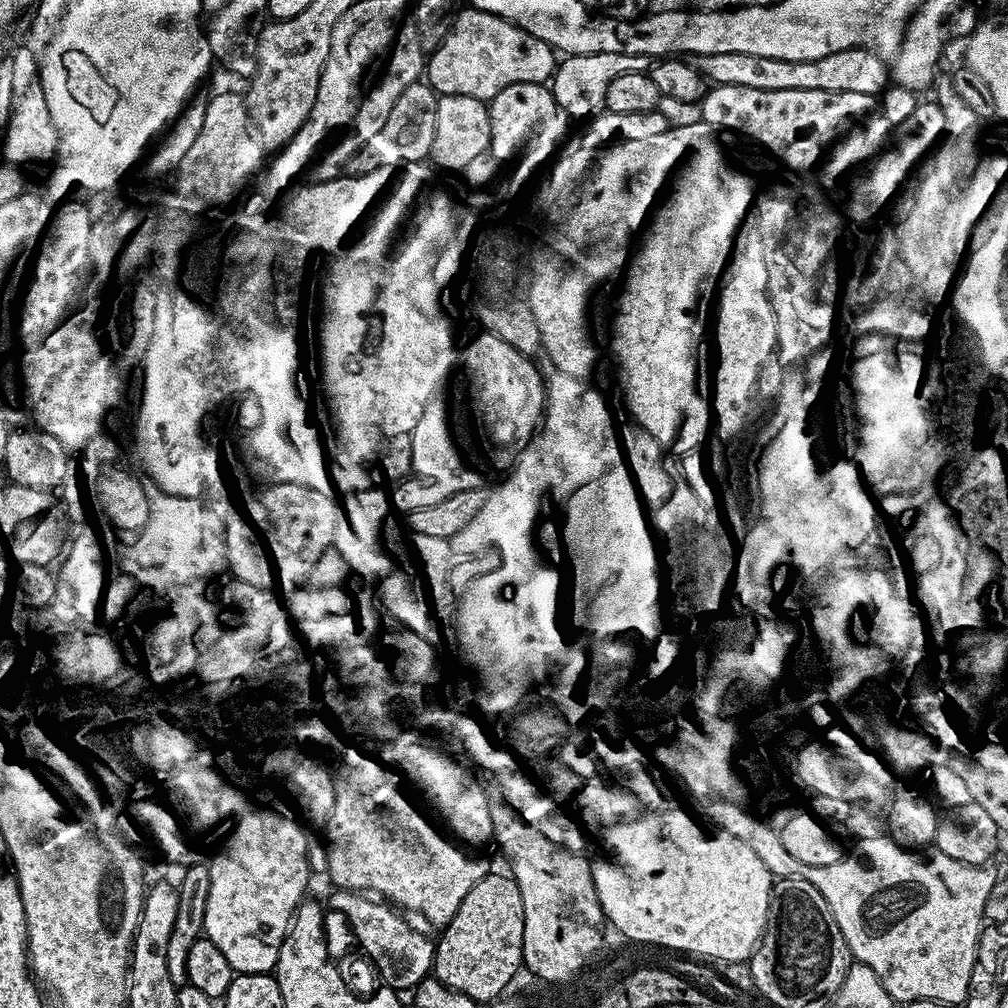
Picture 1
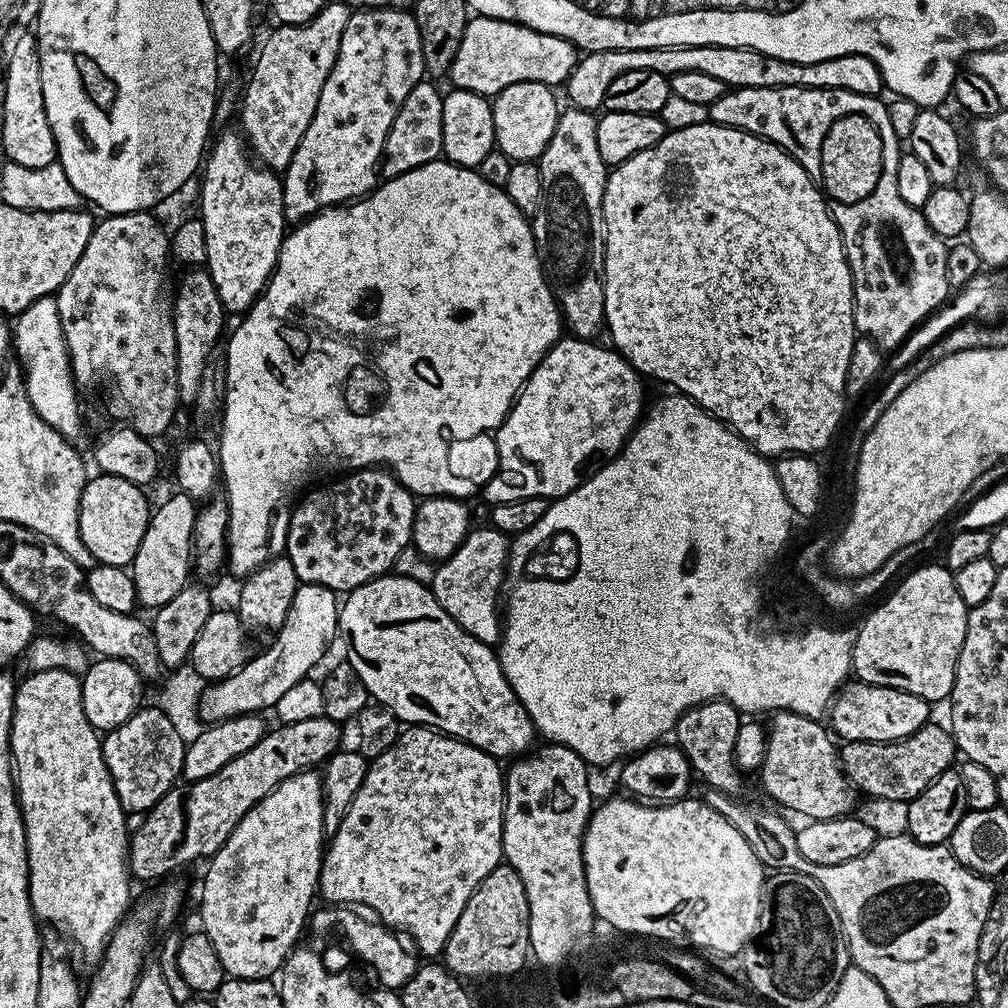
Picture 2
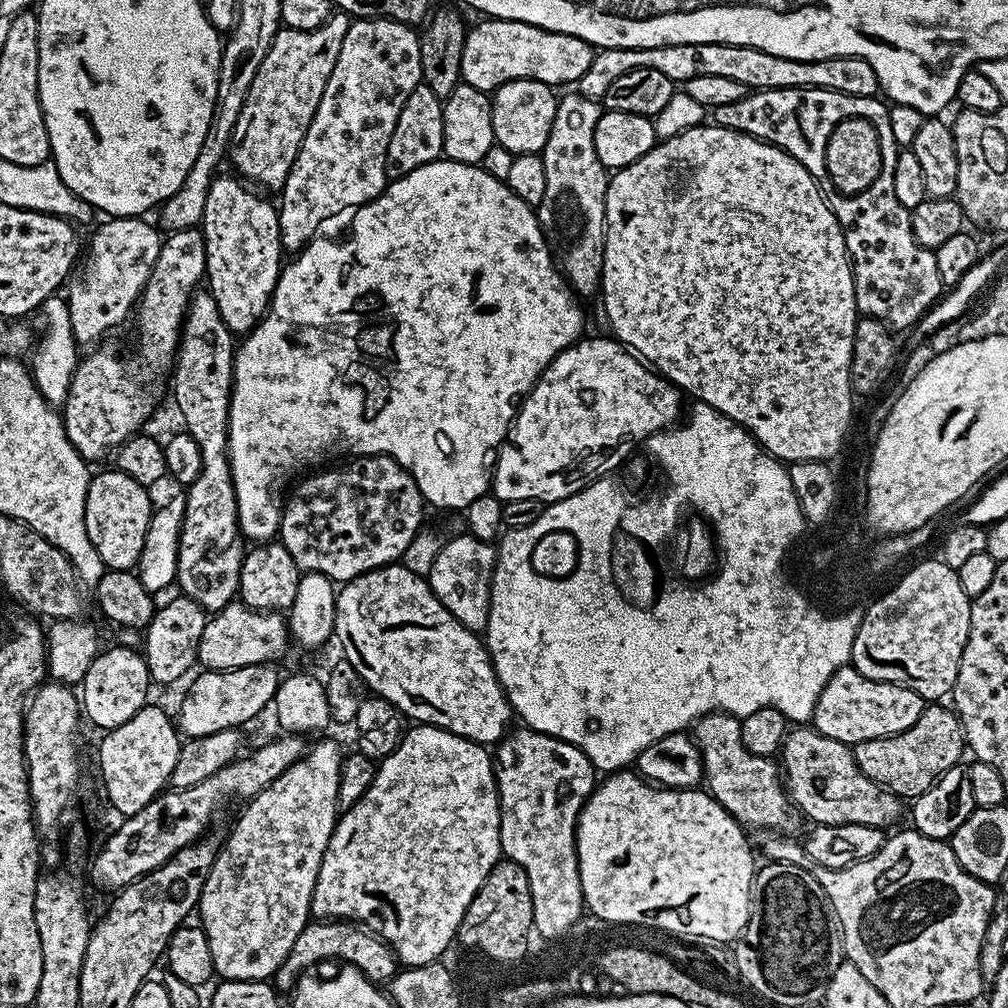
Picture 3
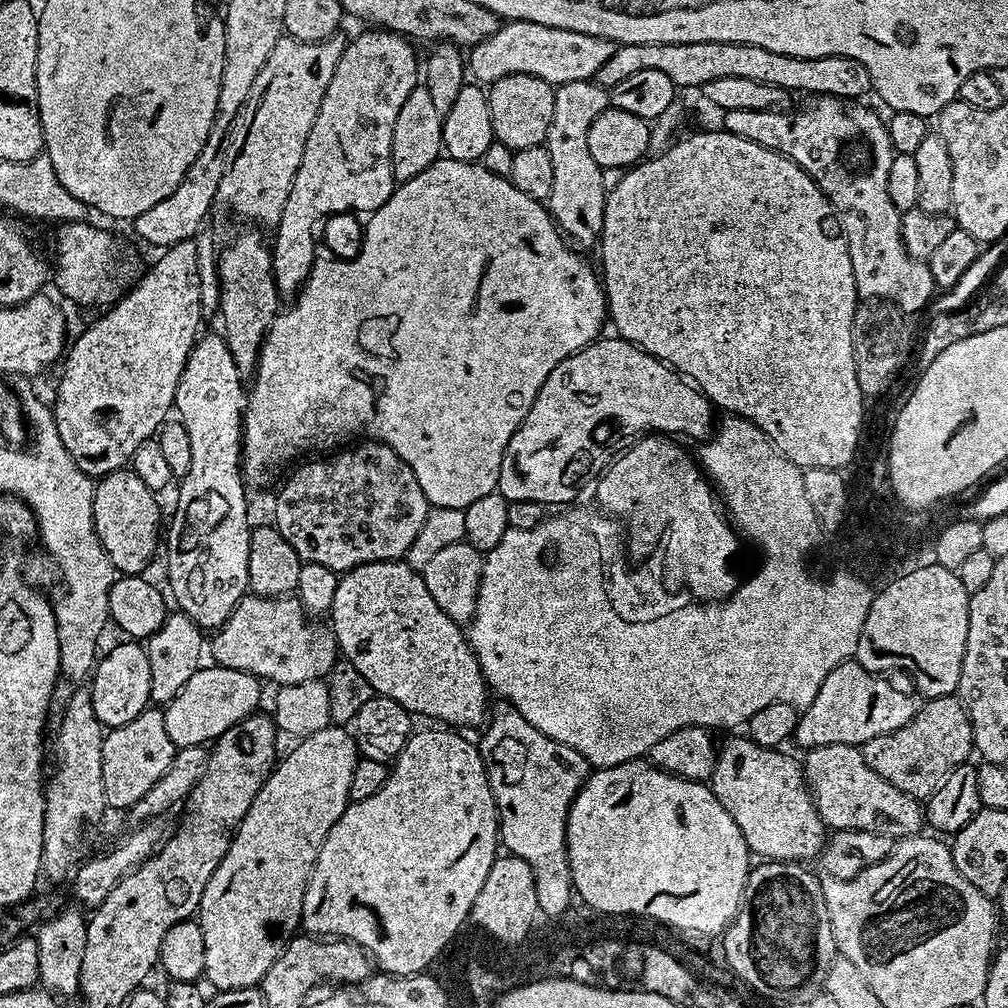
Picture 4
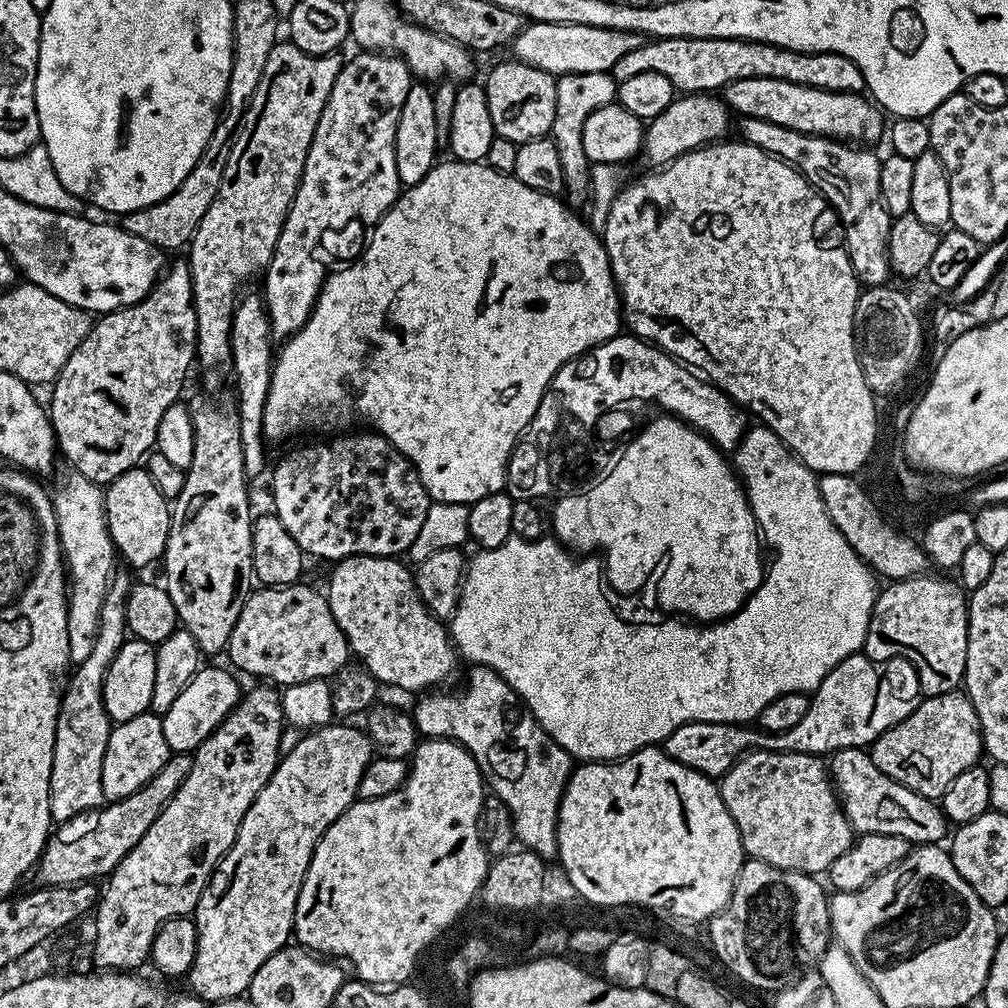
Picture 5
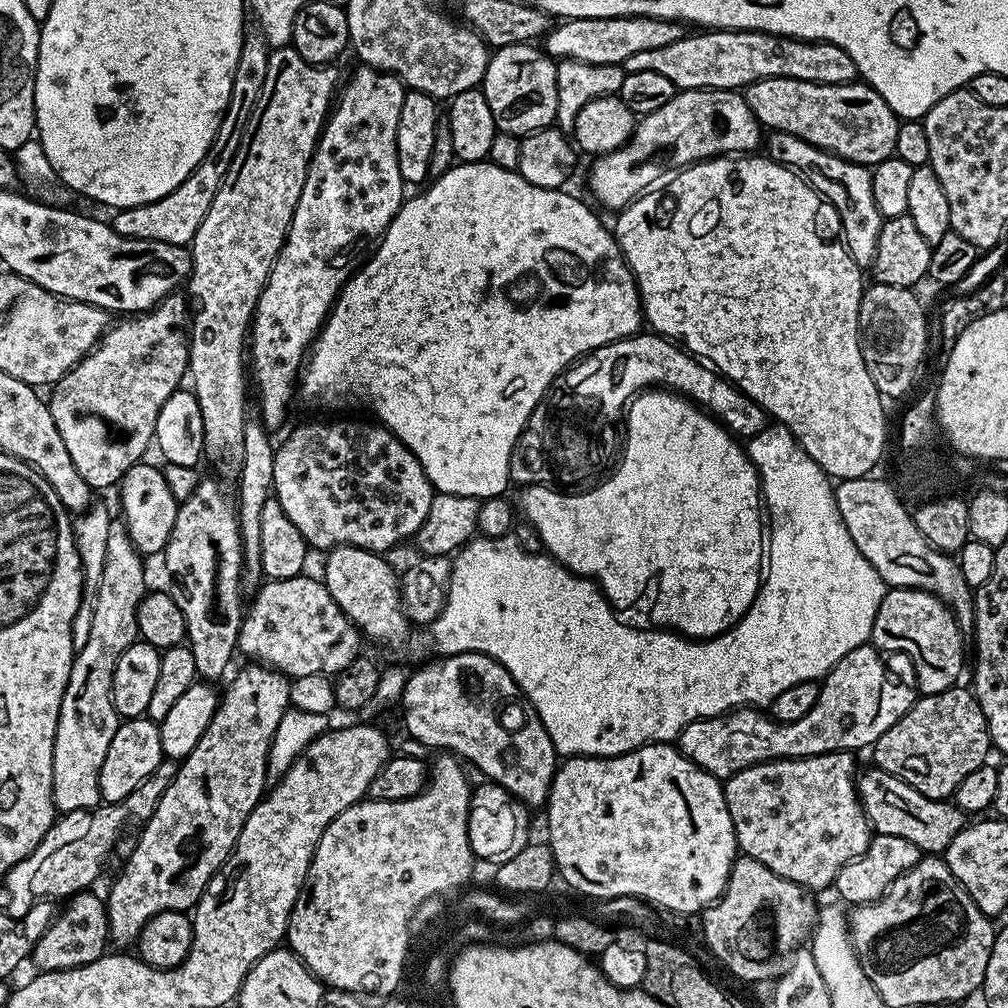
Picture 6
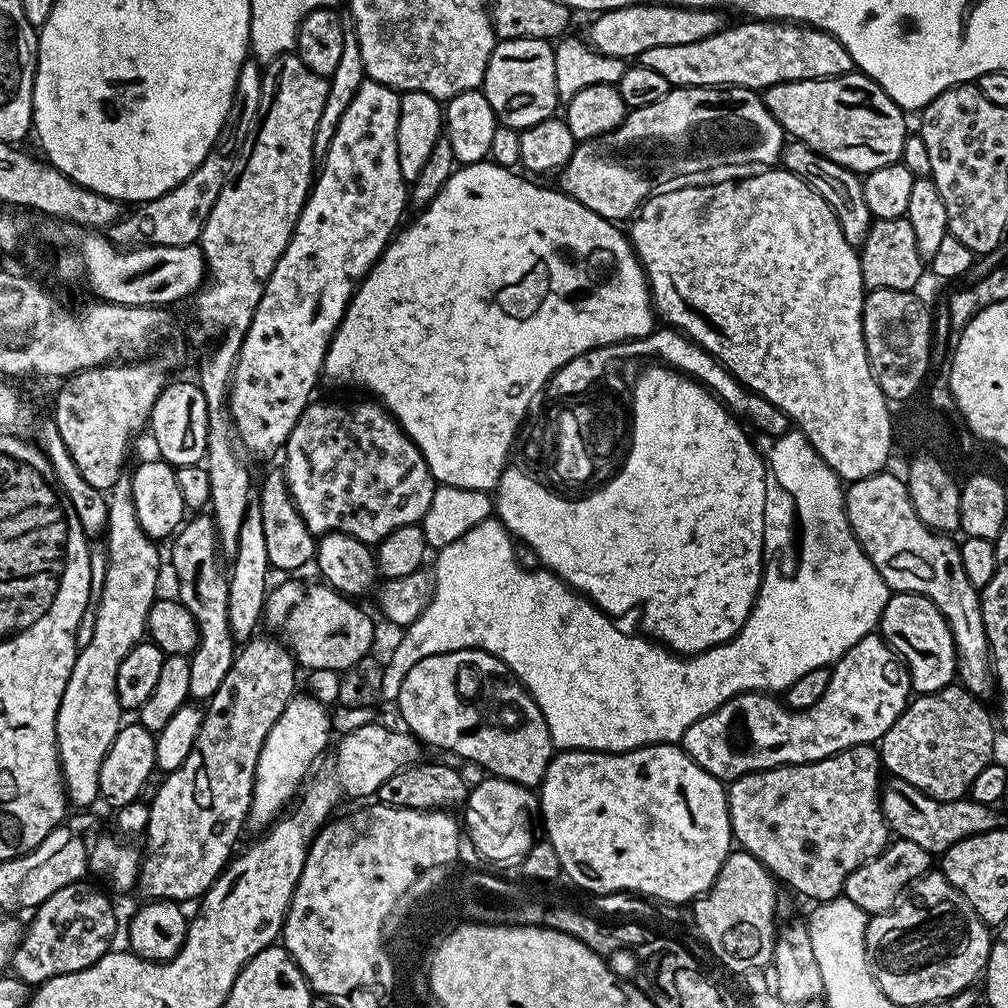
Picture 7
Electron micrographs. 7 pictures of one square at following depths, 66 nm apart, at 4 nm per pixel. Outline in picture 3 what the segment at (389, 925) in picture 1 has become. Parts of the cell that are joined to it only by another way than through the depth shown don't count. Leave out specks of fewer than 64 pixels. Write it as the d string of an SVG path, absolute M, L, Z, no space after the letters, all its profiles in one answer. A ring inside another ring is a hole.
M313 919L298 934L298 942L290 950L290 954L282 962L282 966L274 977L277 989L291 989L301 976L305 975L319 960L341 960L344 964L353 964L357 973L363 974L377 986L387 985L388 981L398 971L398 961L395 952L369 929L356 922L346 920Z

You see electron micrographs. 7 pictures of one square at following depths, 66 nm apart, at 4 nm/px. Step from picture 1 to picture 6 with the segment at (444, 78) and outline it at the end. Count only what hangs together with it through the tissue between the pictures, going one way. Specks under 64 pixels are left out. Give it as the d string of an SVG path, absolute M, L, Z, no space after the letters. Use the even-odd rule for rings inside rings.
M619 16L609 20L578 18L557 23L549 31L546 37L546 51L549 56L560 60L623 66L626 58L634 58L634 54L642 54L642 50L659 50L662 46L670 46L670 42L678 42L685 35L685 25L674 20L659 20L645 16Z

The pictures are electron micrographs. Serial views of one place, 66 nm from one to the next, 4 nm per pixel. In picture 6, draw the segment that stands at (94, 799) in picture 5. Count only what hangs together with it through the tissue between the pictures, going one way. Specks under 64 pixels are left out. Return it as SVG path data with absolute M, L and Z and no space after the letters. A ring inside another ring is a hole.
M120 522L109 523L106 562L102 570L102 578L94 589L96 600L91 601L90 638L86 638L86 646L75 649L70 666L70 678L66 682L66 690L62 694L62 706L58 714L58 730L52 751L52 801L56 804L57 813L86 812L101 803L102 762L106 762L106 750L110 750L110 741L113 740L122 722L122 717L114 710L112 701L114 666L118 666L118 658L122 658L125 650L138 640L136 621L138 606L150 588L147 578L144 577L144 564L146 564L145 557L141 556L132 539L128 537L127 527Z

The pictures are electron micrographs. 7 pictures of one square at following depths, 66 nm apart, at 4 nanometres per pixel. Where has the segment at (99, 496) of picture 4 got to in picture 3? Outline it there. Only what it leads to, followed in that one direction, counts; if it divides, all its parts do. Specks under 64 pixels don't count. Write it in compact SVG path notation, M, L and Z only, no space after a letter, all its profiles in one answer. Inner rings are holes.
M119 470L112 472L100 472L91 477L88 481L88 493L86 494L86 532L90 534L90 542L98 550L105 569L114 572L127 572L135 569L143 554L144 543L146 542L147 530L151 524L154 511L154 503L148 497L149 489L145 485L134 482L130 474Z

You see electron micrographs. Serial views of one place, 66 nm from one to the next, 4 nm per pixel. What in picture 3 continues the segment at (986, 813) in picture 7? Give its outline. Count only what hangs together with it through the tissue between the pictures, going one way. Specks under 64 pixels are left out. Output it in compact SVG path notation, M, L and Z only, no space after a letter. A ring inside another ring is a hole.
M796 726L788 733L782 749L782 775L788 797L798 809L801 817L809 816L813 825L817 824L861 824L887 829L900 816L901 797L889 792L883 784L875 784L862 770L858 770L858 762L854 758L849 745L838 742L834 738L826 738L811 726Z

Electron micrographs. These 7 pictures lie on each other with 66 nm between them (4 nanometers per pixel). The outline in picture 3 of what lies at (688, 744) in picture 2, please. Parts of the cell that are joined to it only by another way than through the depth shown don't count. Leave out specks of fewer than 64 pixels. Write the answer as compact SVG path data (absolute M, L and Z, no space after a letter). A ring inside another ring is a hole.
M731 711L703 716L691 725L690 735L704 757L703 783L707 791L740 825L753 830L795 833L798 812L784 786L781 765L773 758L758 758L758 754L750 754L750 750L742 746L740 720Z

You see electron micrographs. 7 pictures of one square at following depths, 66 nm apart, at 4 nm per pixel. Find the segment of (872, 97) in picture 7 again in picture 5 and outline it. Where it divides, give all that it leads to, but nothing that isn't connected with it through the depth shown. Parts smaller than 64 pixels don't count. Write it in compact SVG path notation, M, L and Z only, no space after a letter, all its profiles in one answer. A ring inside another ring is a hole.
M742 78L735 80L733 84L724 85L722 99L735 115L737 112L737 117L749 116L762 122L774 122L774 126L786 126L790 130L798 130L811 136L830 136L833 140L863 142L872 146L886 132L885 113L867 95L859 92L827 92L821 88L786 82L782 78Z

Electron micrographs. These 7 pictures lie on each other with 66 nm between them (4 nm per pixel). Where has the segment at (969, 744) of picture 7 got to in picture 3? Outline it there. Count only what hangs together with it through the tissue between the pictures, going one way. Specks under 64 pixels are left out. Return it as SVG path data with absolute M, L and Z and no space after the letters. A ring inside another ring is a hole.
M940 702L929 703L922 710L918 722L910 726L910 730L902 730L893 736L883 736L855 744L852 753L858 762L858 770L862 770L862 774L866 774L866 778L870 778L875 784L883 784L889 792L901 798L915 798L930 790L930 786L943 772L961 763L960 755L965 755L966 752L962 722L951 707L943 708L944 706Z

